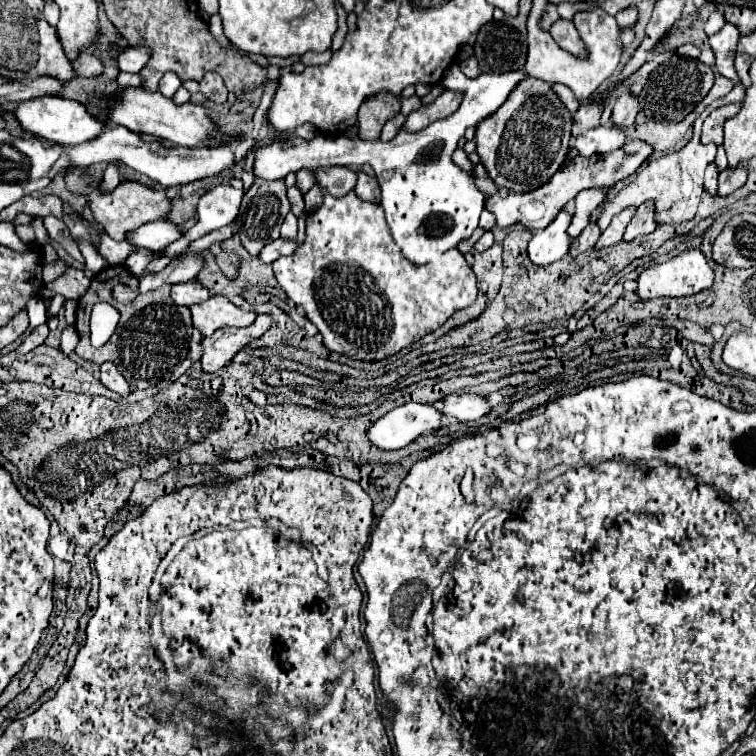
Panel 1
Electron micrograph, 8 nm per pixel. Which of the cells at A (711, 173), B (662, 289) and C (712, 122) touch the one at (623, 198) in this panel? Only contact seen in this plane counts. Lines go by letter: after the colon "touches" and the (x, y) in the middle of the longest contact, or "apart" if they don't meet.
A: touches (703, 176)
B: apart
C: touches (709, 143)

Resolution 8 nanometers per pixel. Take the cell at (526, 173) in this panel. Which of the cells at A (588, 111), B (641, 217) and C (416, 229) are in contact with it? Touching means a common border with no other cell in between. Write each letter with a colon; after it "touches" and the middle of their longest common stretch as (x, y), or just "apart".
A: touches (571, 126)
B: apart
C: touches (503, 103)

